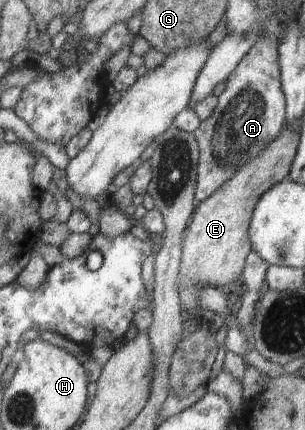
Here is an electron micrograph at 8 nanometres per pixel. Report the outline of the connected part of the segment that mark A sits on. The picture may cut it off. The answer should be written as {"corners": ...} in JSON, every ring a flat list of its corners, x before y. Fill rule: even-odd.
{"corners":[[261,37,248,55,238,63,226,79,226,87,217,97,210,119,199,122,194,137,199,149,195,203,208,199,220,189,238,167,254,159,268,143,272,143,285,125,285,97,282,91,278,44,274,37]]}

